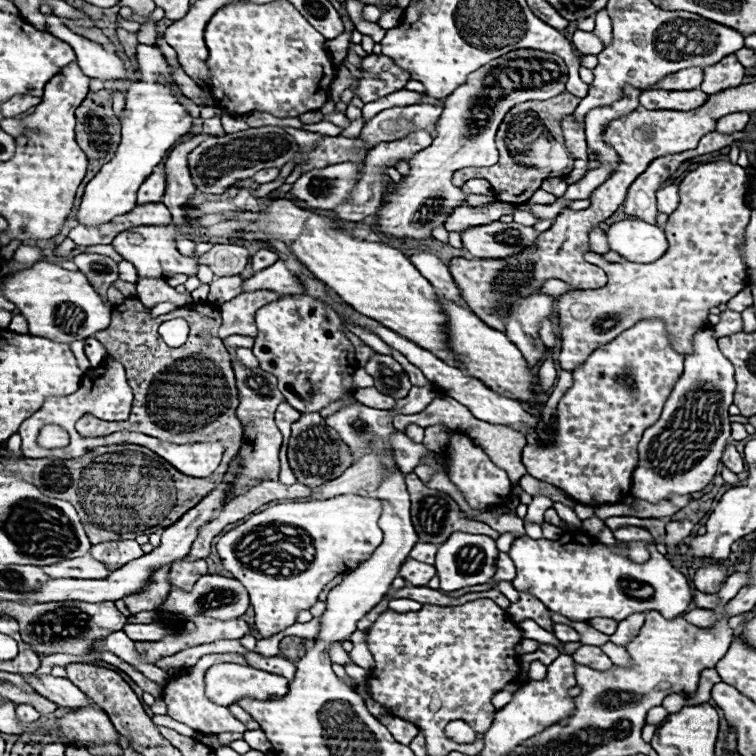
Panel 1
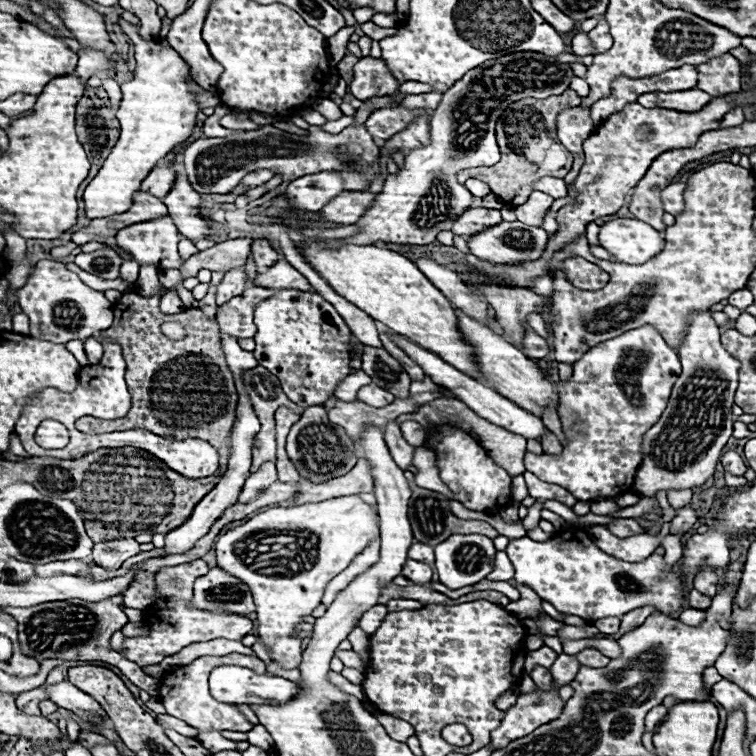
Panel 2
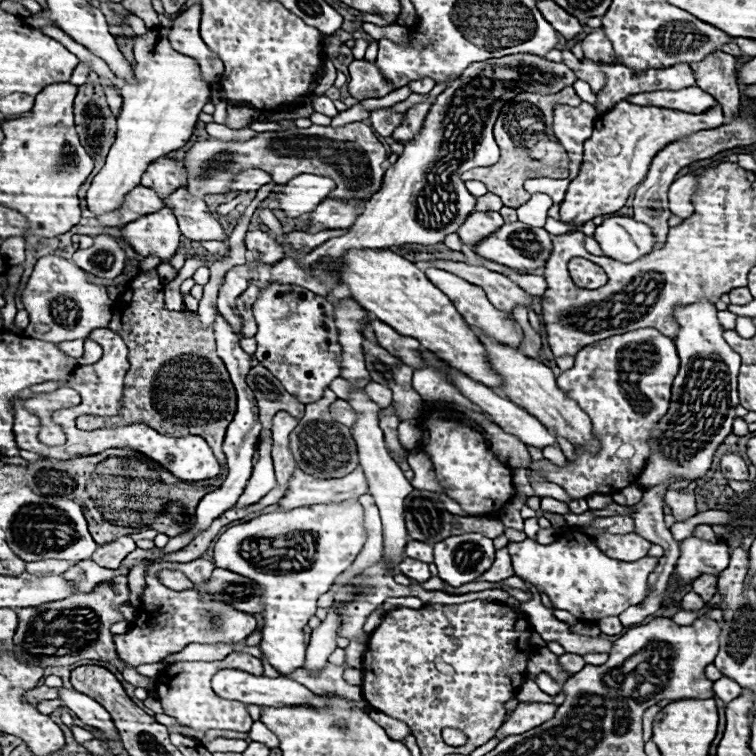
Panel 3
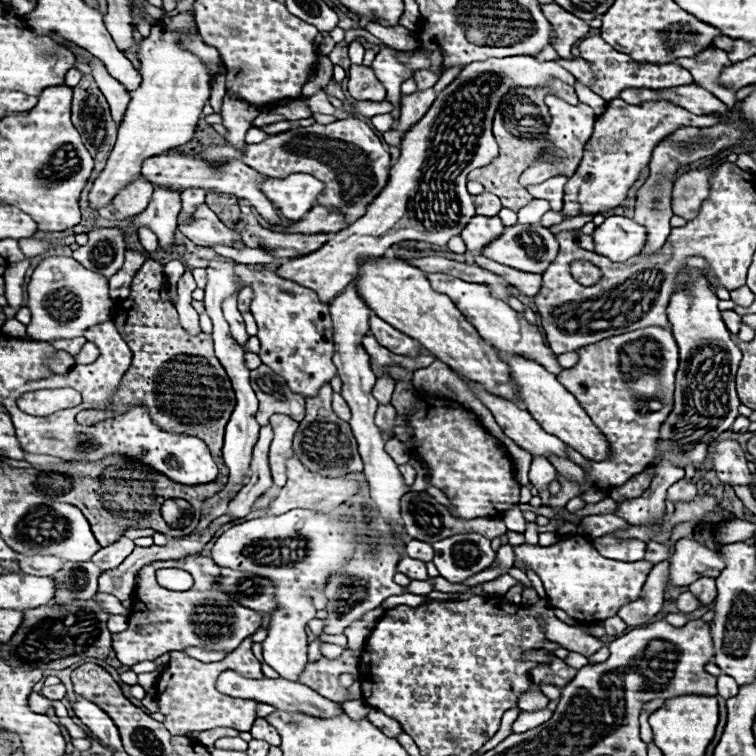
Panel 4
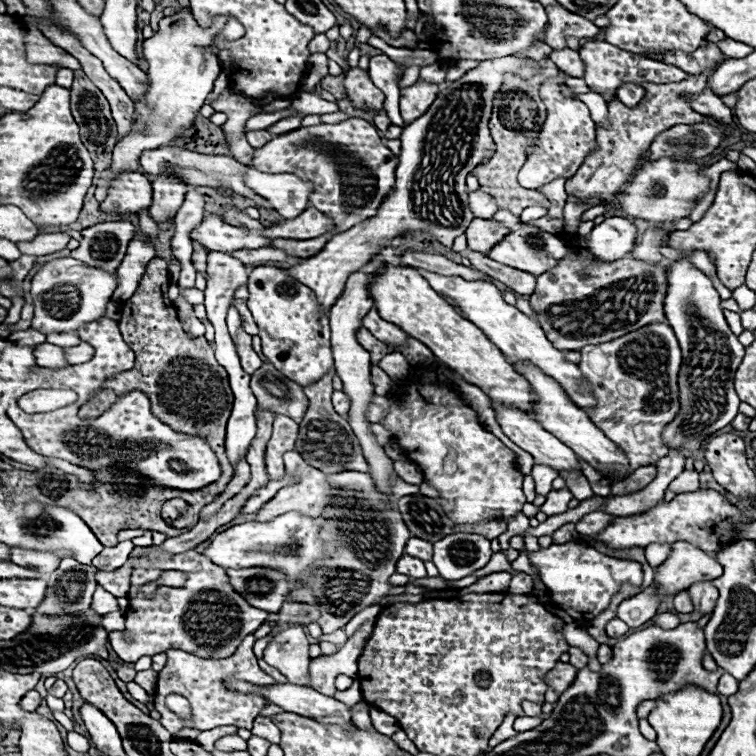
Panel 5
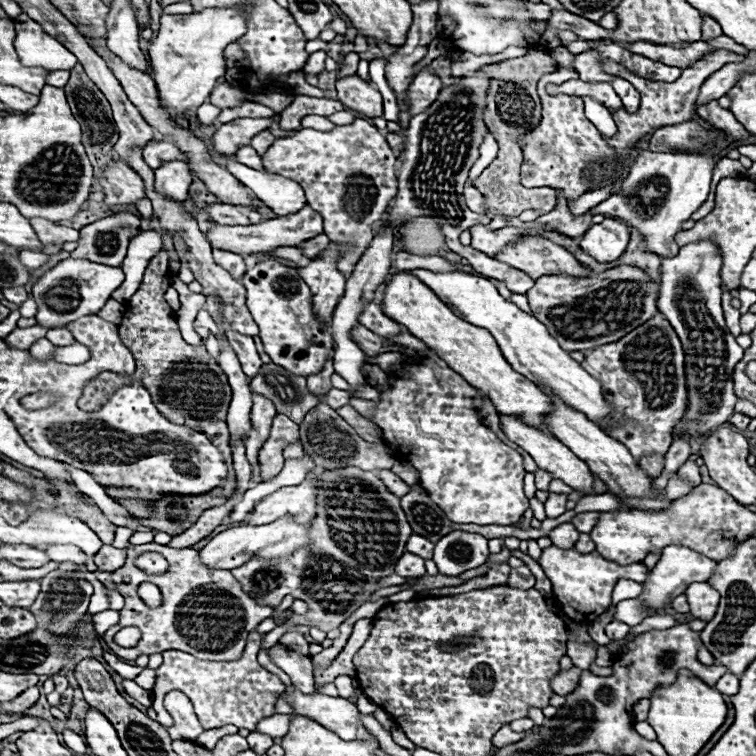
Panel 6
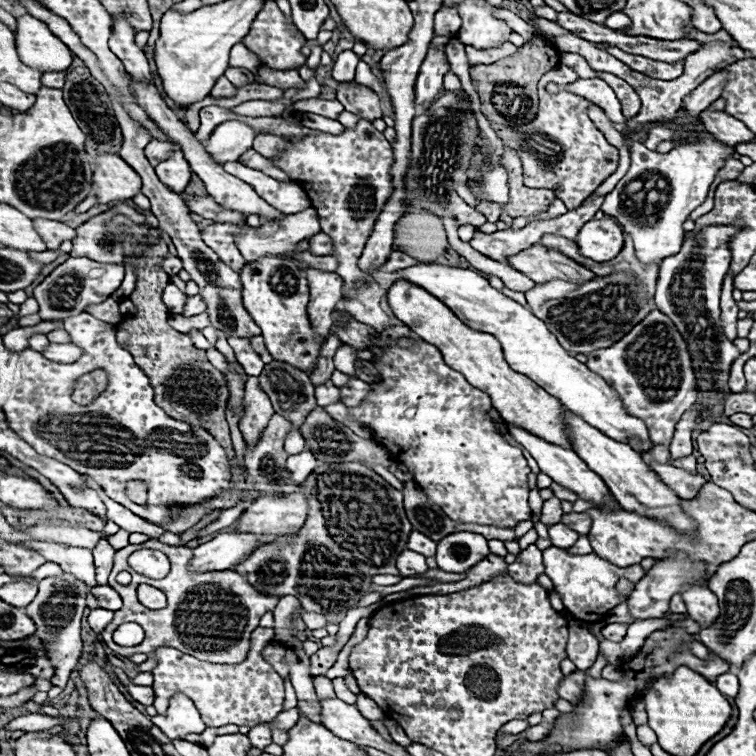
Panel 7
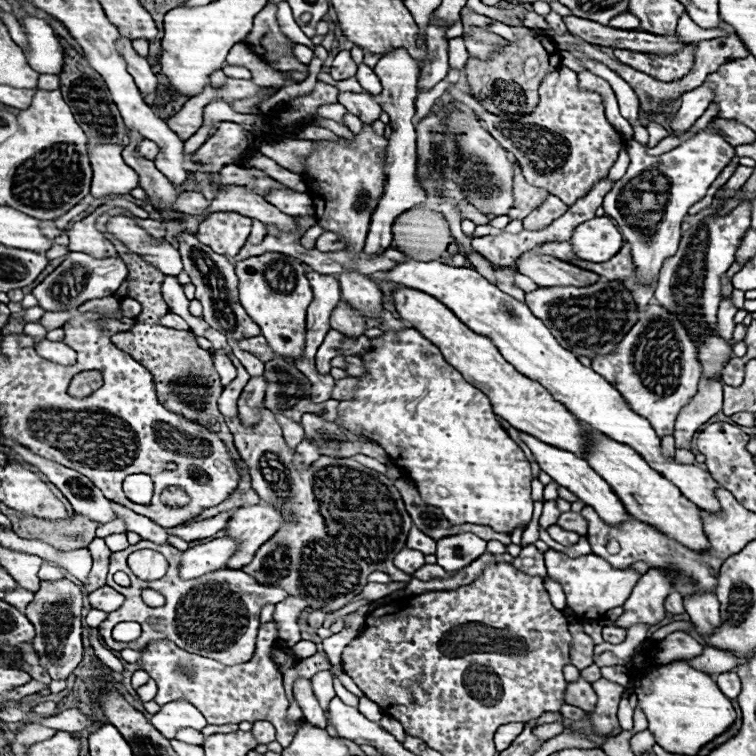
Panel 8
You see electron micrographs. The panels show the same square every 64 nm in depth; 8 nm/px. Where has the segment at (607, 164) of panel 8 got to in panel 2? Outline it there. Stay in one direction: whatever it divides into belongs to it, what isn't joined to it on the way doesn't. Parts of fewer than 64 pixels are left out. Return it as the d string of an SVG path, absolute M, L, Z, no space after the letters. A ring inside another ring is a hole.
M568 108L562 110L558 116L558 138L574 154L574 164L572 170L566 176L566 182L570 184L576 176L580 166L584 164L584 152L582 152L582 142L592 134L592 118L590 118L590 108Z

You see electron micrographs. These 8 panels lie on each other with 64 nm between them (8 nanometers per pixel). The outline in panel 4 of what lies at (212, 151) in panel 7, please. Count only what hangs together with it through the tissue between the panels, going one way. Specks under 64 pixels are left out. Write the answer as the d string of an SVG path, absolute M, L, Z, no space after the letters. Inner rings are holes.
M290 100L286 102L284 106L276 106L272 108L270 112L260 112L260 116L256 116L252 120L252 126L268 126L268 124L274 124L274 122L280 122L280 120L302 120L302 118L310 118L312 112L308 110L308 106L302 102L302 100Z

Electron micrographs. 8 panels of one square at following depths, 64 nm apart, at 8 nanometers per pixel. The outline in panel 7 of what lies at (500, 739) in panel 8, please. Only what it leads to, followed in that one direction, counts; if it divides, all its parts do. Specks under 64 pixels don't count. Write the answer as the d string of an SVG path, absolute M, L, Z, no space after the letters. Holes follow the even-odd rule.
M516 720L516 722L508 722L500 728L500 734L520 734L528 728L528 722L526 720Z

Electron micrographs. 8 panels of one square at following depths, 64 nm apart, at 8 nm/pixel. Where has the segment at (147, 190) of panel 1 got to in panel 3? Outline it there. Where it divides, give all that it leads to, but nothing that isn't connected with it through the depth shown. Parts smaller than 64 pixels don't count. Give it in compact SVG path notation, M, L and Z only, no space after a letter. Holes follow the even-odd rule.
M158 158L146 168L142 176L142 184L154 188L160 196L168 196L174 190L188 184L188 172L182 160Z

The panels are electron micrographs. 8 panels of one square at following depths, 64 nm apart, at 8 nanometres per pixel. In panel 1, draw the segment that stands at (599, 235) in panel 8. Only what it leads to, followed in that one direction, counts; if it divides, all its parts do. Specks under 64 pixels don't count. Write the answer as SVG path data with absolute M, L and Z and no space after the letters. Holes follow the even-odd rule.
M620 220L606 230L608 248L618 252L628 262L652 262L658 260L666 250L668 242L664 230L644 220Z

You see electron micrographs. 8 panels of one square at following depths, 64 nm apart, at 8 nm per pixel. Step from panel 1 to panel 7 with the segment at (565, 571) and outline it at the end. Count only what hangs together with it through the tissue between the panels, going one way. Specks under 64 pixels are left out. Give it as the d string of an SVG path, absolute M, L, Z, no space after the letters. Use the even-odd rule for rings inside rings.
M550 546L550 548L544 550L544 566L546 566L546 574L554 582L554 588L560 592L566 610L574 618L584 620L584 622L600 620L606 612L610 612L612 608L616 608L618 604L622 604L626 600L626 596L622 596L616 590L616 584L618 584L620 578L626 578L626 580L636 584L646 574L640 566L616 568L614 564L610 564L608 560L604 560L604 558L600 558L596 554L572 556L566 550L556 548L556 546Z

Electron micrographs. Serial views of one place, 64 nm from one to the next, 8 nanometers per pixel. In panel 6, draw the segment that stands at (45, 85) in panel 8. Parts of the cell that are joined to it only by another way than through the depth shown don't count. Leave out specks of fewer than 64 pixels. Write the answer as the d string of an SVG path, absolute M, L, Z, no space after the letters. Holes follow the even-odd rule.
M54 70L54 72L50 72L48 74L48 80L46 80L46 84L50 84L50 86L56 86L56 88L64 88L64 84L68 82L68 70Z

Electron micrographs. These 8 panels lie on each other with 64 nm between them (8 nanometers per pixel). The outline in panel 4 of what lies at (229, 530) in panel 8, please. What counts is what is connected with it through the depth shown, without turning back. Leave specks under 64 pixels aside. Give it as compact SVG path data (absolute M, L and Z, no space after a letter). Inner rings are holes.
M296 456L288 458L286 466L288 466L288 482L286 482L286 486L282 486L278 498L272 500L272 504L268 506L268 512L266 512L268 516L276 516L276 514L288 512L292 508L308 508L308 510L316 510L316 512L330 512L358 492L358 484L354 480L326 478L326 476L320 476L318 472L310 472Z

